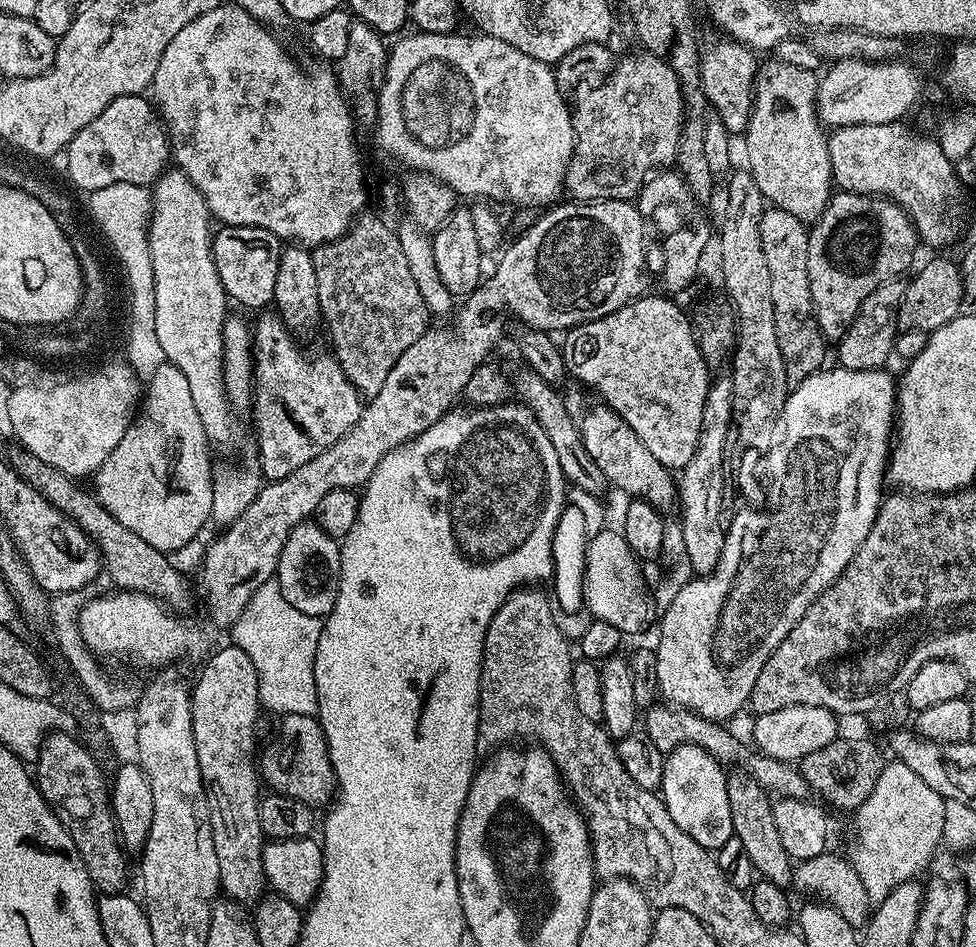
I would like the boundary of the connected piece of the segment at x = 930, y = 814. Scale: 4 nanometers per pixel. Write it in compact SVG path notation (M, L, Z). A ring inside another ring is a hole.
M893 759L885 763L882 774L878 774L878 783L874 790L866 798L866 802L855 809L856 837L852 840L850 854L853 869L861 878L872 906L881 904L886 894L890 894L890 890L894 890L902 882L917 879L921 875L919 872L931 862L936 847L941 847L944 839L944 801L943 796L930 790L930 786L926 786L926 782L922 782L922 778L918 778L918 774L914 774L914 770L910 770L910 766L906 766L901 760Z

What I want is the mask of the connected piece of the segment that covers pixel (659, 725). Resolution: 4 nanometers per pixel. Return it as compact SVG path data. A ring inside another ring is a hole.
M664 702L653 703L643 713L642 732L643 735L648 737L650 742L654 742L654 746L658 746L660 752L665 754L672 752L676 747L680 747L683 744L693 744L701 747L702 750L708 751L721 766L740 763L736 765L746 766L750 775L756 778L769 794L775 794L780 798L789 796L795 800L803 800L809 795L808 783L802 778L799 767L782 760L775 760L761 754L759 751L753 750L747 743L744 745L728 729L728 726L720 722L706 720L685 708L669 706Z

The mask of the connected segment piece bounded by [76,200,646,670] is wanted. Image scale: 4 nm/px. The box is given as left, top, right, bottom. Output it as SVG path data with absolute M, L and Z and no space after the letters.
M594 200L591 202L572 203L576 204L557 203L555 206L549 207L547 211L545 211L549 211L545 216L538 217L512 245L509 246L508 244L507 247L499 253L499 256L501 255L500 261L497 262L496 269L492 272L492 277L490 277L489 280L487 277L479 288L475 288L469 296L463 297L461 304L464 305L462 305L461 308L459 305L459 307L455 309L454 317L456 316L456 325L454 325L453 328L435 328L435 326L432 326L424 331L418 338L418 342L414 342L414 346L410 346L402 354L402 358L398 358L398 362L394 362L394 370L390 370L390 374L386 374L386 382L382 382L382 390L378 390L378 394L371 397L371 399L361 407L360 417L354 422L354 426L349 432L342 434L342 438L338 438L338 442L334 442L334 446L324 448L322 454L310 458L310 462L306 462L306 466L298 466L298 470L294 470L294 474L286 474L286 478L265 483L263 487L261 487L260 493L254 498L254 502L250 502L250 506L246 506L246 510L242 510L242 514L233 524L227 525L227 527L221 531L224 532L221 536L219 533L219 535L213 539L212 545L206 550L204 561L200 563L198 569L200 584L204 587L205 598L208 599L208 620L195 620L195 615L192 614L177 614L175 611L169 610L152 596L147 596L141 592L116 590L113 591L113 596L100 596L97 600L90 601L89 604L87 601L87 603L81 607L80 616L77 618L76 624L80 628L80 637L83 638L84 644L89 650L92 651L93 654L113 652L116 656L129 656L134 663L141 664L144 668L156 668L152 670L160 670L165 666L171 665L168 663L170 663L171 660L178 659L179 656L201 655L200 657L203 657L205 653L209 651L208 643L211 642L212 635L215 634L216 628L224 628L224 630L231 629L232 625L236 623L237 618L242 614L242 610L246 610L246 606L250 602L250 598L258 590L258 586L264 584L268 579L275 577L278 558L282 554L282 546L286 546L286 538L290 534L290 530L294 530L300 524L305 523L305 521L315 513L318 502L322 502L322 497L330 494L330 490L338 490L339 488L356 490L367 484L370 474L374 474L378 462L382 462L382 458L386 458L386 454L393 452L399 444L404 444L407 440L413 440L415 436L422 434L422 430L434 426L434 422L438 422L438 418L442 418L444 413L455 405L452 403L454 403L456 399L458 401L461 399L466 382L470 382L470 374L474 374L474 370L478 365L485 363L485 361L489 359L488 351L499 342L500 335L504 332L504 315L506 315L507 312L512 316L517 316L517 318L524 323L523 327L525 329L557 334L556 332L561 331L560 333L563 333L567 329L576 328L578 325L587 322L587 320L597 320L603 316L608 316L614 310L621 308L622 305L629 304L630 301L637 299L637 297L645 291L644 228L646 229L646 221L644 217L640 215L639 207L637 207L632 200Z

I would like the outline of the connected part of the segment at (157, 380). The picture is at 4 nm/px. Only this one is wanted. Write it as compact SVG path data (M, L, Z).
M165 362L146 380L141 404L122 442L95 472L94 495L122 526L134 530L154 550L170 554L211 521L214 463L208 451L208 435L202 430L186 374Z

